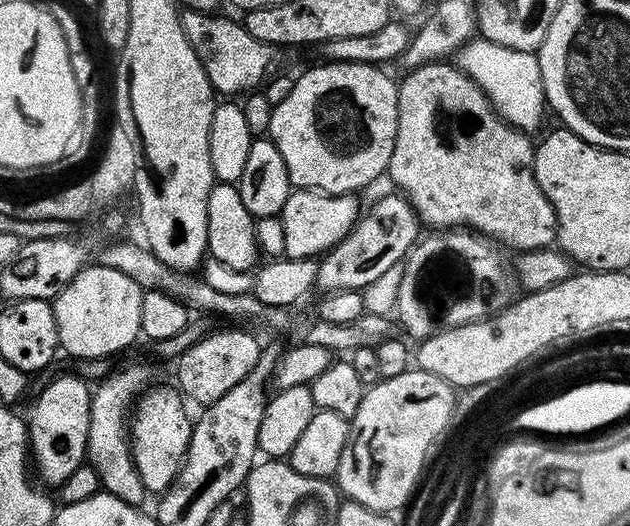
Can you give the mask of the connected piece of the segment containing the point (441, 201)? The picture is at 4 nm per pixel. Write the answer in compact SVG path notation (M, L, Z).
M449 61L429 62L423 66L415 66L409 71L410 75L406 79L398 82L398 119L396 120L396 140L392 148L390 165L388 167L388 178L395 182L397 189L408 199L410 206L418 214L418 221L423 227L434 226L430 228L469 228L495 243L503 242L506 246L511 246L517 252L527 250L544 250L555 245L558 236L558 221L556 212L540 192L540 186L534 179L534 148L535 143L530 142L529 133L517 130L511 126L505 118L494 111L494 107L486 98L484 91L475 84L465 72L459 70L457 65Z

